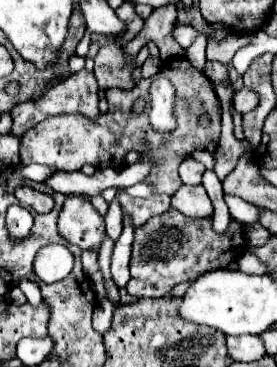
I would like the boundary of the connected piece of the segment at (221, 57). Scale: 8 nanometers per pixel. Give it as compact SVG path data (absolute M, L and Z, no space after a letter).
M228 33L226 39L222 41L216 41L208 37L208 45L206 45L206 57L208 59L216 59L216 61L222 61L222 63L228 63L232 61L234 53L244 47L248 43L248 35L240 35L240 33Z

